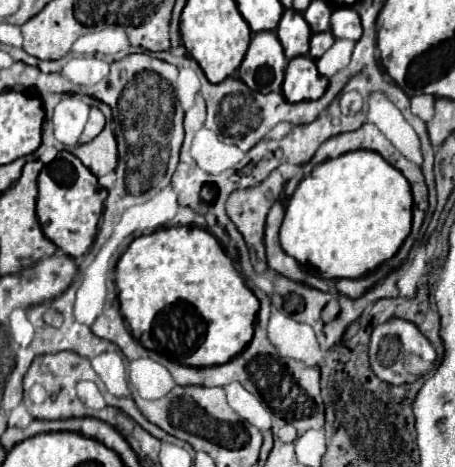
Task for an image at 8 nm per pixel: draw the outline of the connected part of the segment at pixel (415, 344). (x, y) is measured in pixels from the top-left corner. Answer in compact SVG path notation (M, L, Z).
M392 318L392 320L376 326L372 332L370 366L372 366L372 372L388 384L416 382L422 374L432 370L434 360L436 360L436 350L432 346L432 342L418 330L416 324L412 324L408 320Z

